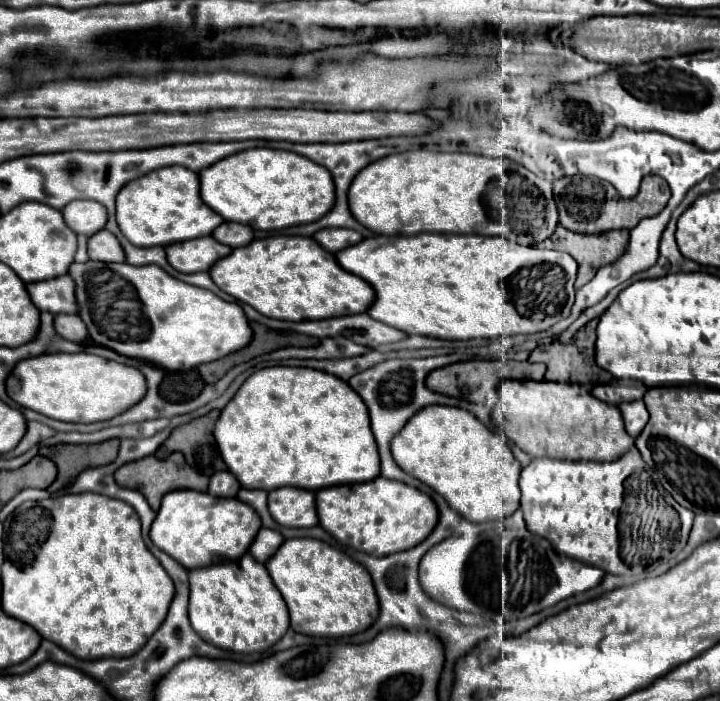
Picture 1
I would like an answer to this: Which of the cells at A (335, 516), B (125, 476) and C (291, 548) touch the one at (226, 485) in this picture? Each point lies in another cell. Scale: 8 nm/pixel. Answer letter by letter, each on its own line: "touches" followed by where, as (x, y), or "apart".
A: apart
B: touches (208, 483)
C: apart

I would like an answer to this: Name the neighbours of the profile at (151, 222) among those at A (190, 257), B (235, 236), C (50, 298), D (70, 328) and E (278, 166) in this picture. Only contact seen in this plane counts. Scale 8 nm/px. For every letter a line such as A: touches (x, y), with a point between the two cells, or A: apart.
A: touches (188, 240)
B: touches (216, 227)
C: apart
D: apart
E: touches (206, 202)

